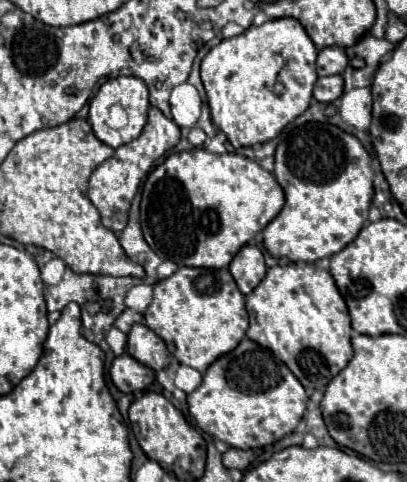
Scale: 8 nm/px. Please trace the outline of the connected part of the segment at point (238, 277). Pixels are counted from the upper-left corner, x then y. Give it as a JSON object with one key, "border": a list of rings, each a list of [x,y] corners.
{"border":[[[254,243],[244,245],[238,251],[238,255],[232,259],[230,273],[232,273],[238,289],[244,295],[248,295],[266,275],[266,263],[264,263],[262,251]]]}

